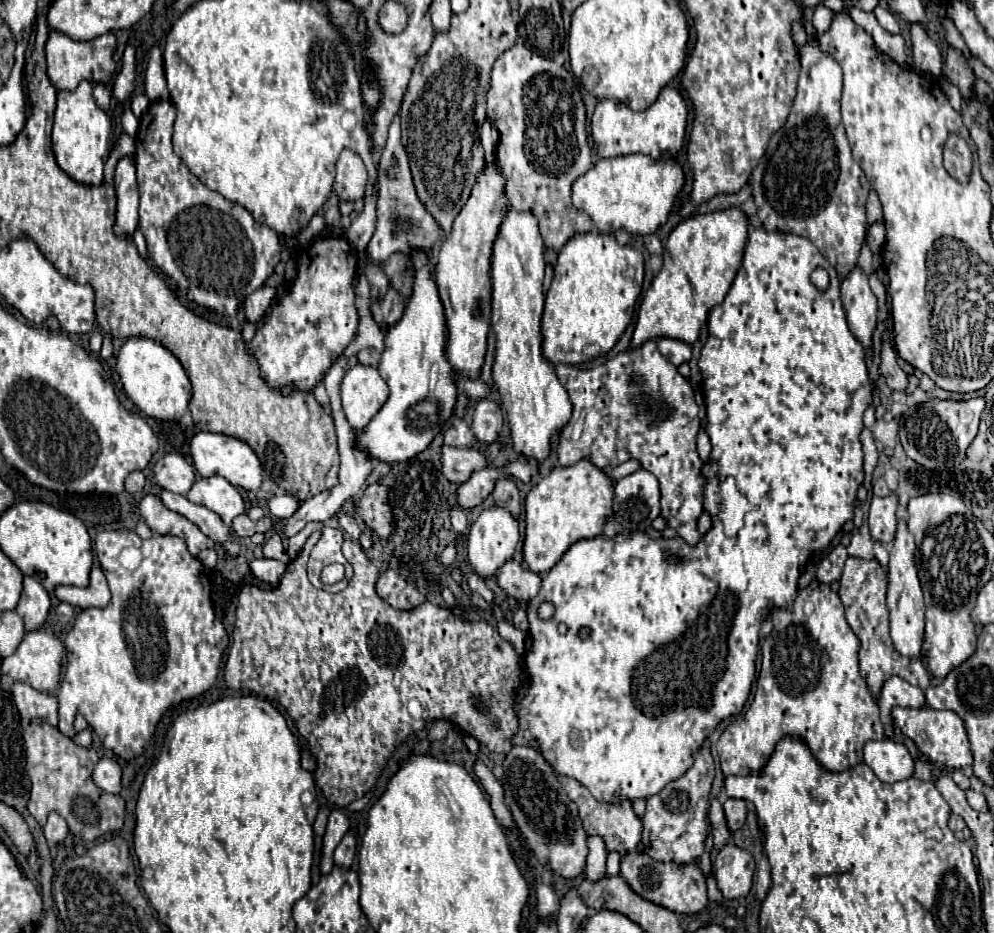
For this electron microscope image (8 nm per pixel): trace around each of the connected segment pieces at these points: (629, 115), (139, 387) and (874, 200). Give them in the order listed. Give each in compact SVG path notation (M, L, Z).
M664 87L656 103L640 113L632 111L628 105L614 99L598 103L590 127L600 157L622 157L642 153L660 159L664 155L676 155L682 149L686 135L686 119L688 119L688 107L680 91L674 87Z
M130 337L118 353L116 371L120 375L126 395L144 415L152 419L178 421L188 411L192 385L180 361L168 349L164 349L164 345L146 337Z
M870 191L866 211L868 211L868 223L870 225L876 223L876 221L882 221L882 205L880 205L880 199L878 199L876 191Z

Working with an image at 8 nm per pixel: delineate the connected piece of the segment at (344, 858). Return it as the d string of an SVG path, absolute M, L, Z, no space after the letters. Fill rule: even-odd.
M346 833L344 839L340 841L340 845L334 851L336 867L350 869L352 863L354 863L354 855L356 855L356 837L352 833Z

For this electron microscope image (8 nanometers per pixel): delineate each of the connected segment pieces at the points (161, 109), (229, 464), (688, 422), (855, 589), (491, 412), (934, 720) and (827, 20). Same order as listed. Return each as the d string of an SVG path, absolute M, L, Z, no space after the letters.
M170 101L152 103L140 117L140 129L136 135L136 171L140 189L140 229L146 237L148 251L154 263L170 275L190 301L204 305L212 311L234 315L242 299L264 285L274 273L280 261L280 239L274 229L254 221L254 217L238 203L226 201L220 193L208 189L190 169L180 161L172 149L176 109Z
M196 433L190 441L190 453L192 453L192 461L196 471L202 477L212 477L212 475L220 475L226 481L230 481L234 487L242 487L246 491L256 491L262 487L264 479L268 477L264 473L264 467L260 463L260 459L256 457L256 453L252 451L252 447L236 437L228 437L228 435L220 435L220 433Z
M654 341L644 343L640 349L624 351L592 369L580 369L572 365L558 365L554 369L558 369L558 379L566 387L572 401L572 419L558 433L556 453L560 467L572 467L580 459L588 459L592 465L604 469L616 467L628 459L636 459L660 483L662 517L666 519L668 527L674 527L678 535L688 541L688 545L698 545L702 537L702 533L698 531L698 519L704 511L702 505L706 477L702 473L702 461L696 451L700 419L690 383L678 373L678 369L668 359L660 355Z
M848 557L842 579L840 579L838 595L840 595L844 609L846 609L846 621L862 643L862 647L860 647L860 673L866 679L874 697L878 697L882 683L892 675L898 675L898 677L906 679L908 683L918 681L918 685L930 687L930 673L926 671L922 661L902 657L892 645L886 591L888 591L888 579L886 579L886 573L878 565L876 559L864 561L864 559Z
M490 399L478 401L474 409L474 421L472 421L474 437L482 443L494 443L500 435L500 429L502 429L500 405L496 405Z
M896 707L892 709L892 719L894 719L894 725L914 743L920 741L920 731L926 733L928 741L922 741L922 753L928 755L934 763L946 765L952 769L972 767L972 749L970 749L970 741L966 735L966 725L960 717L956 717L954 711L936 711L930 707L920 707L920 709Z
M818 5L816 7L816 11L814 11L814 29L822 35L822 33L826 33L830 27L832 27L832 21L834 21L834 17L836 17L836 11L832 11L832 9L828 9L828 7L824 7L824 5Z

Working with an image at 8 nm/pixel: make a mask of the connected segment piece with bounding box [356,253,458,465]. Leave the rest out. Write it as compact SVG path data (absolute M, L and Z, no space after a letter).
M414 253L410 259L414 263L414 293L402 321L386 331L386 351L378 365L382 379L386 379L390 387L390 395L370 423L356 431L356 447L364 451L368 459L386 465L404 463L422 453L452 415L458 395L452 383L454 371L444 355L446 325L444 307L434 283L434 265L424 253Z

